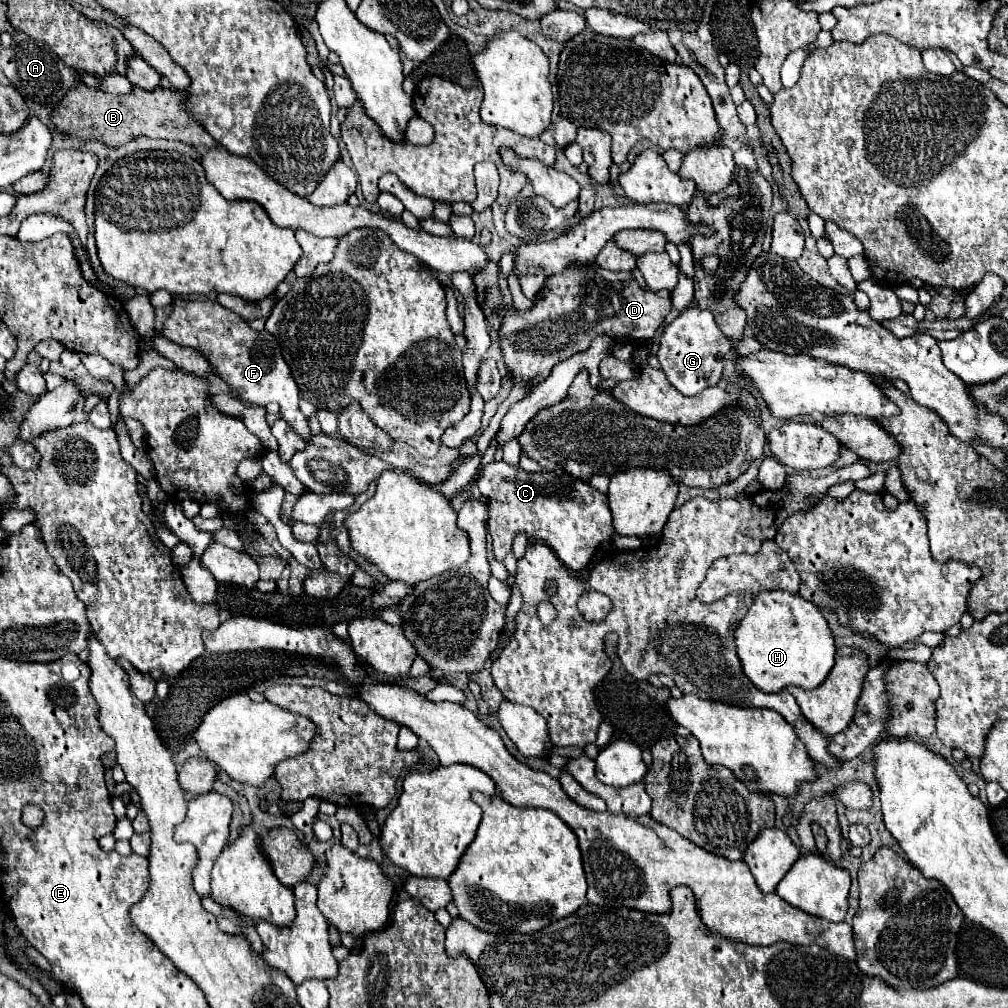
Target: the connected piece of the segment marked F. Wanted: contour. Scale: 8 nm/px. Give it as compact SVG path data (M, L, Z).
M174 301L174 309L168 315L162 335L176 345L190 345L194 349L200 349L218 375L238 391L244 403L248 405L266 405L268 401L276 401L282 409L282 419L292 427L292 431L302 437L306 443L312 443L312 429L308 417L300 413L298 401L300 391L294 383L294 377L290 375L290 367L282 357L282 349L278 339L264 331L250 329L240 315L234 315L234 311L222 307L216 301Z

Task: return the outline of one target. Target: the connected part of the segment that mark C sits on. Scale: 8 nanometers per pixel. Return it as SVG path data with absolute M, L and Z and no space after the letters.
M492 461L482 467L476 487L484 497L490 499L490 523L488 531L492 537L494 559L504 561L512 551L516 535L524 533L530 541L546 543L556 557L572 573L580 575L594 561L596 551L616 535L612 525L612 513L608 507L608 495L592 489L588 481L574 479L564 469L528 473L518 465L506 461Z

